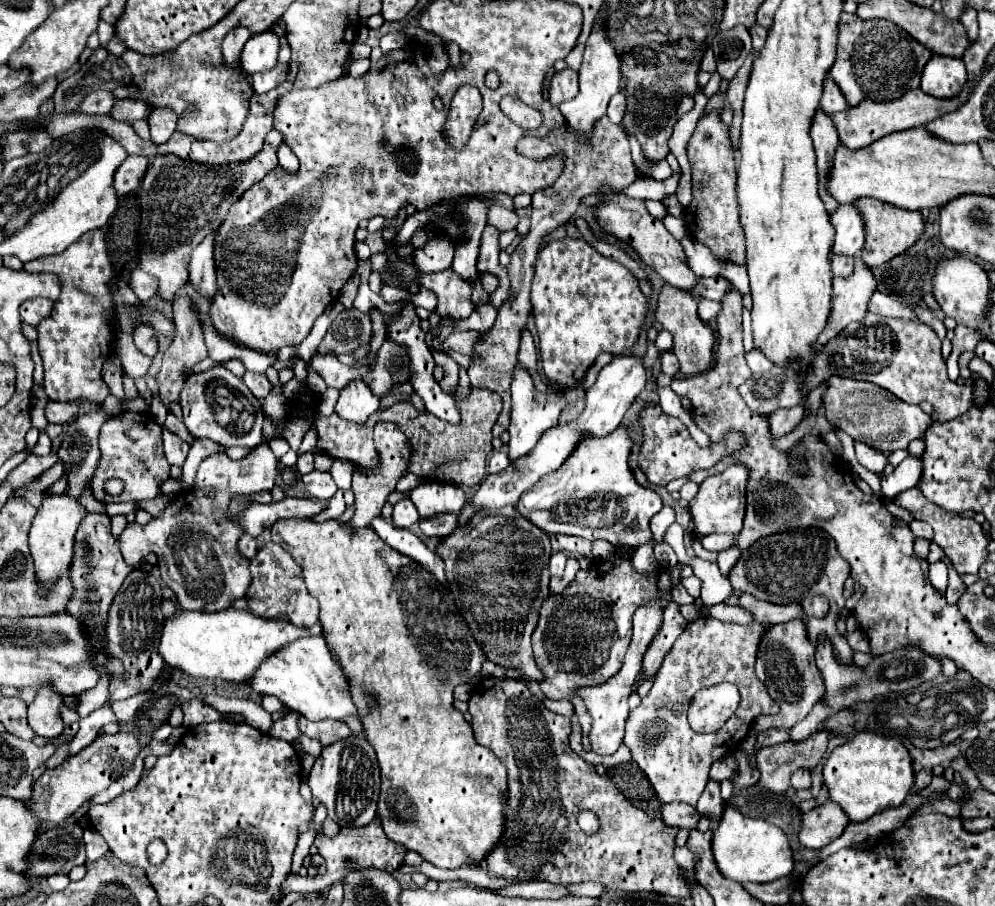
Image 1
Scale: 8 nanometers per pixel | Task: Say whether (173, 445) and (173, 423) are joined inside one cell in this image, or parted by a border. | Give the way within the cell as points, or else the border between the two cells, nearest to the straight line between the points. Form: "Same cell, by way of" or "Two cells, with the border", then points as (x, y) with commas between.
Two cells, with the border (163, 428), (169, 429), (172, 433), (179, 435), (186, 443), (191, 444)

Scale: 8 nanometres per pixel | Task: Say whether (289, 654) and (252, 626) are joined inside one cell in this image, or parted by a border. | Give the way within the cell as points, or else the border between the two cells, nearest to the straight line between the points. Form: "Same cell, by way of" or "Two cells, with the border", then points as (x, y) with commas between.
Two cells, with the border (258, 665), (260, 665), (261, 660), (265, 659), (265, 656), (271, 655), (274, 651), (284, 647), (285, 644), (310, 636)

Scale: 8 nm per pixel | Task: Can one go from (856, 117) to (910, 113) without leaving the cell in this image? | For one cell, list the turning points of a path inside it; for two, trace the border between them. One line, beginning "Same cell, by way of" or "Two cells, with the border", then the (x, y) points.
Same cell, by way of (883, 119)

